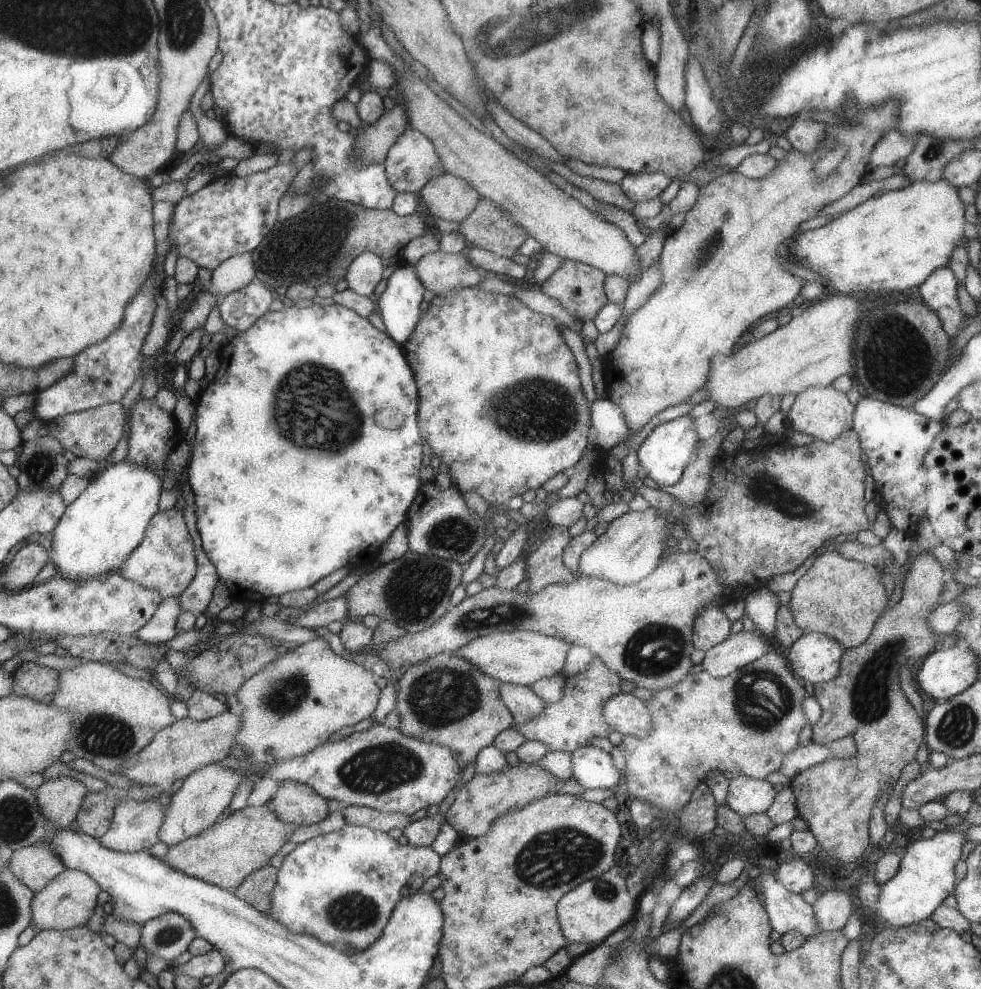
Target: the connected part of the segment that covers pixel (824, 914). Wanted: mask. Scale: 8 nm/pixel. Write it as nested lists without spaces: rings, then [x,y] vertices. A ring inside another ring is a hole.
[[[841,889],[821,891],[818,900],[812,905],[818,928],[830,932],[841,930],[855,906],[855,898]]]

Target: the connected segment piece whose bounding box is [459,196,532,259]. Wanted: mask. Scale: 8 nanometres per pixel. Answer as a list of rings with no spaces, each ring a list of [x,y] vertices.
[[[483,196],[478,200],[476,208],[474,208],[470,216],[459,223],[459,232],[464,235],[469,247],[492,251],[501,257],[508,257],[509,259],[518,254],[520,246],[528,238],[532,238],[531,232],[526,227],[523,227],[506,207],[500,206],[499,203],[492,202],[491,199]]]

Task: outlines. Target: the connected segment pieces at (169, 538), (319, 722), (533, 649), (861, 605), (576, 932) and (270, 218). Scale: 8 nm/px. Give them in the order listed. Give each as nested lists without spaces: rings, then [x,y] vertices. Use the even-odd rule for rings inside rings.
[[[171,508],[156,514],[139,548],[128,557],[119,572],[124,574],[126,580],[132,580],[146,590],[156,590],[162,598],[167,599],[182,594],[188,588],[195,577],[197,565],[194,539],[186,515],[183,510]]]
[[[318,637],[293,650],[285,650],[278,660],[270,662],[244,682],[243,688],[235,695],[239,702],[236,710],[242,716],[236,742],[246,752],[251,768],[241,768],[247,781],[239,786],[230,804],[233,812],[248,804],[248,796],[254,788],[250,776],[262,776],[252,769],[252,764],[276,766],[288,758],[312,752],[316,746],[322,746],[332,733],[372,716],[380,688],[376,686],[376,678],[370,669],[336,655],[328,639]]]
[[[516,629],[512,632],[492,632],[478,637],[462,649],[455,650],[454,656],[468,659],[468,662],[475,663],[484,674],[491,675],[502,683],[530,686],[540,678],[552,678],[562,673],[564,660],[572,646],[570,641],[560,637]]]
[[[838,551],[824,552],[797,581],[789,605],[800,630],[827,634],[838,640],[846,651],[866,642],[886,611],[889,592],[884,585],[882,574],[874,566],[850,560]]]
[[[612,868],[564,894],[557,904],[557,916],[568,943],[596,945],[622,929],[622,924],[632,918],[634,906],[634,898],[626,890],[623,875]]]
[[[289,163],[278,164],[264,172],[242,176],[242,178],[232,174],[216,176],[202,189],[192,195],[186,195],[175,204],[168,232],[170,248],[164,255],[163,263],[159,259],[160,267],[164,268],[166,256],[172,251],[174,245],[178,248],[178,257],[184,256],[184,258],[196,262],[200,268],[208,268],[212,271],[236,254],[253,251],[264,240],[264,236],[278,224],[280,201],[283,200],[284,193],[287,192],[290,182],[294,180],[298,172],[298,168],[290,167]]]

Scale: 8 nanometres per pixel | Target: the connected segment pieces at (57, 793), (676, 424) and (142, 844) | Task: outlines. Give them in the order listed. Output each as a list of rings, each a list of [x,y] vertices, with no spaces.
[[[56,778],[46,780],[39,788],[38,798],[42,812],[50,822],[66,830],[79,818],[84,801],[90,790],[88,786],[75,778]]]
[[[690,414],[674,418],[657,426],[642,441],[637,450],[637,456],[641,476],[646,476],[646,482],[657,487],[672,486],[676,482],[680,482],[684,469],[692,462],[700,442],[694,422],[695,420]]]
[[[157,799],[144,800],[122,800],[116,806],[115,821],[106,836],[101,838],[104,846],[118,850],[118,852],[131,853],[136,851],[149,851],[151,846],[160,842],[160,826],[164,824],[165,802]]]

